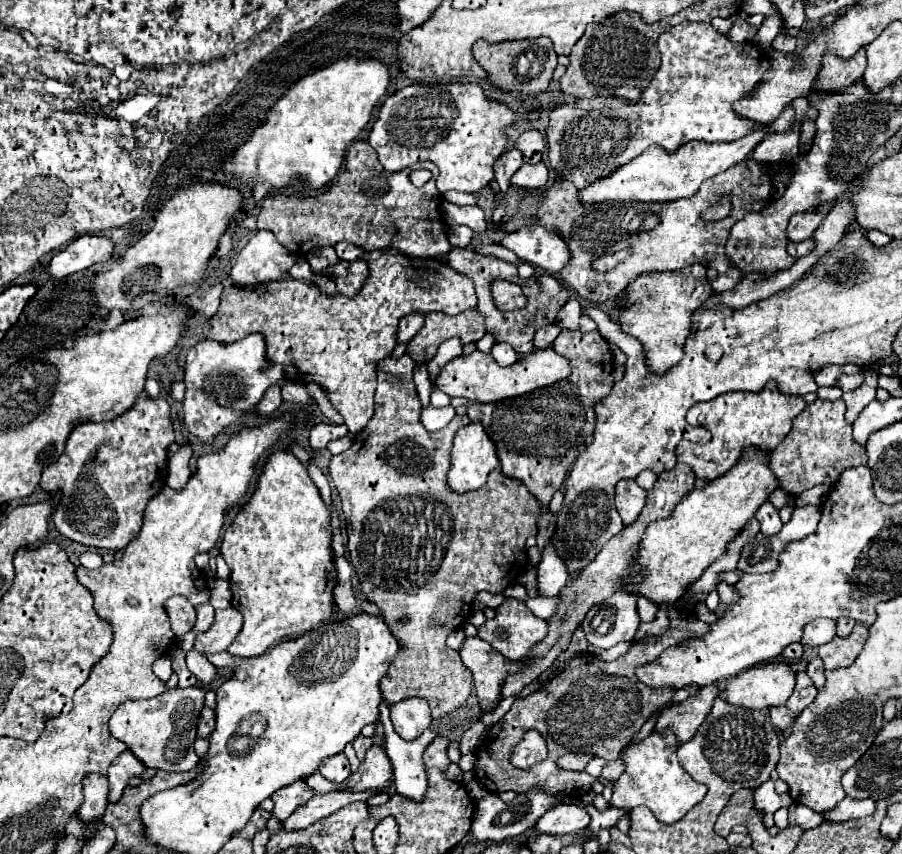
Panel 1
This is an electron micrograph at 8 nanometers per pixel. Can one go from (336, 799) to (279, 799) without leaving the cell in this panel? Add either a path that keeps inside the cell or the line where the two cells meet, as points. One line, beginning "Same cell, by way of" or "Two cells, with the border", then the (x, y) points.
Two cells, with the border (283, 822), (300, 805), (309, 801), (315, 792)

